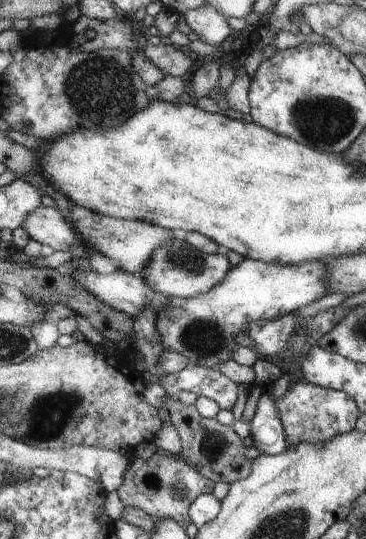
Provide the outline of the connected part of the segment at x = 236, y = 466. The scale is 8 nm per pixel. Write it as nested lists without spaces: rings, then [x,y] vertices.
[[[167,396],[160,400],[169,410],[169,418],[178,429],[183,443],[183,451],[177,457],[192,466],[200,475],[215,484],[232,482],[247,478],[251,472],[251,460],[245,457],[246,447],[244,439],[235,433],[232,426],[221,425],[216,418],[203,418],[194,405],[184,405],[177,397]]]

